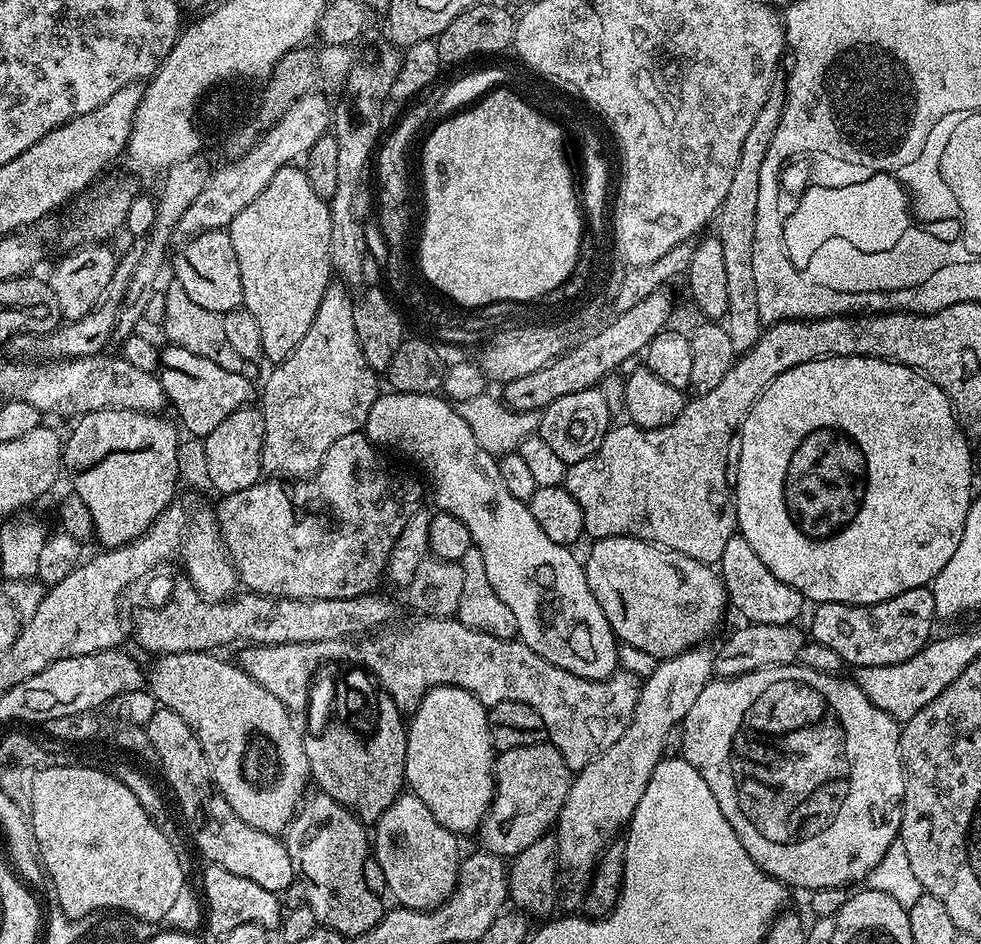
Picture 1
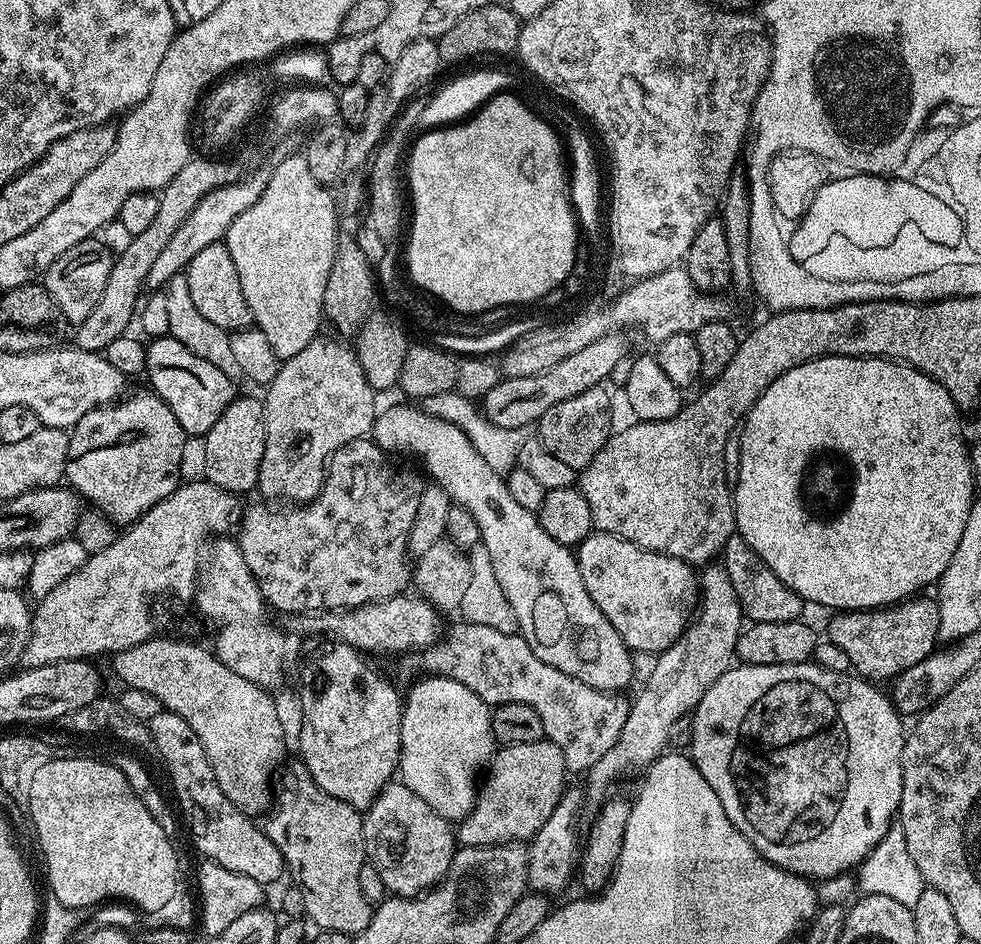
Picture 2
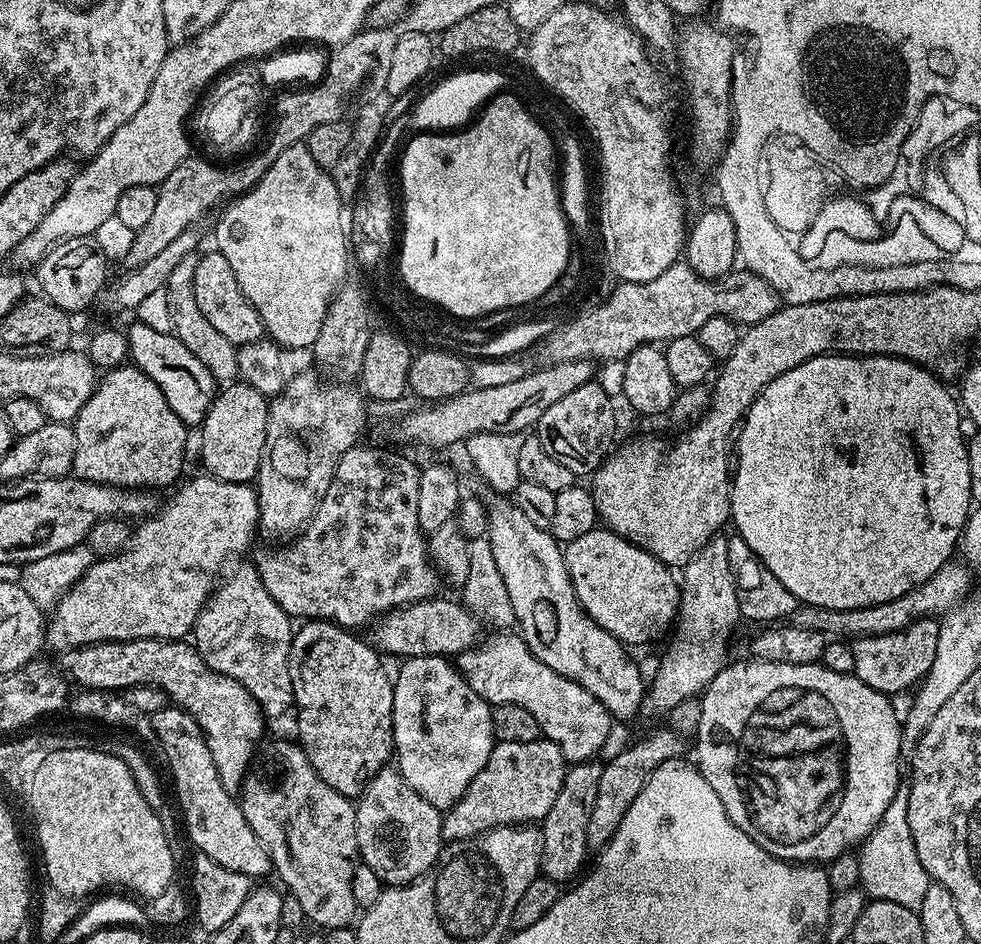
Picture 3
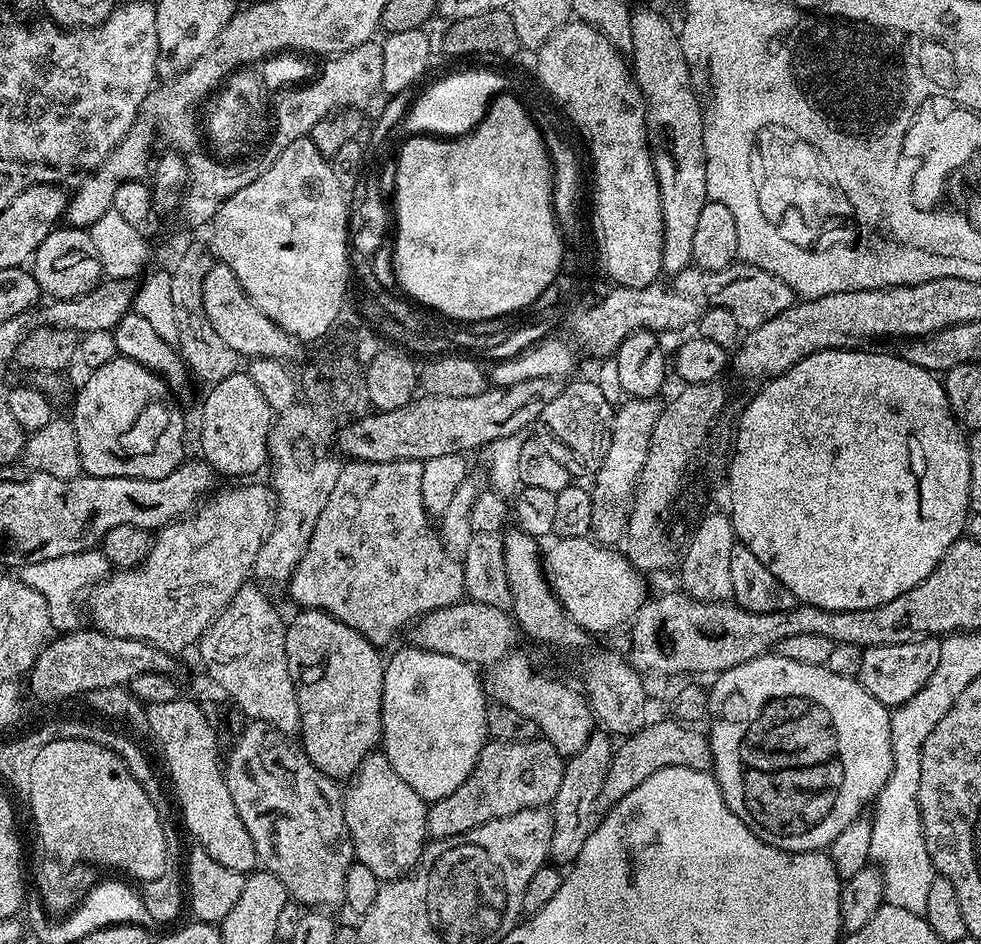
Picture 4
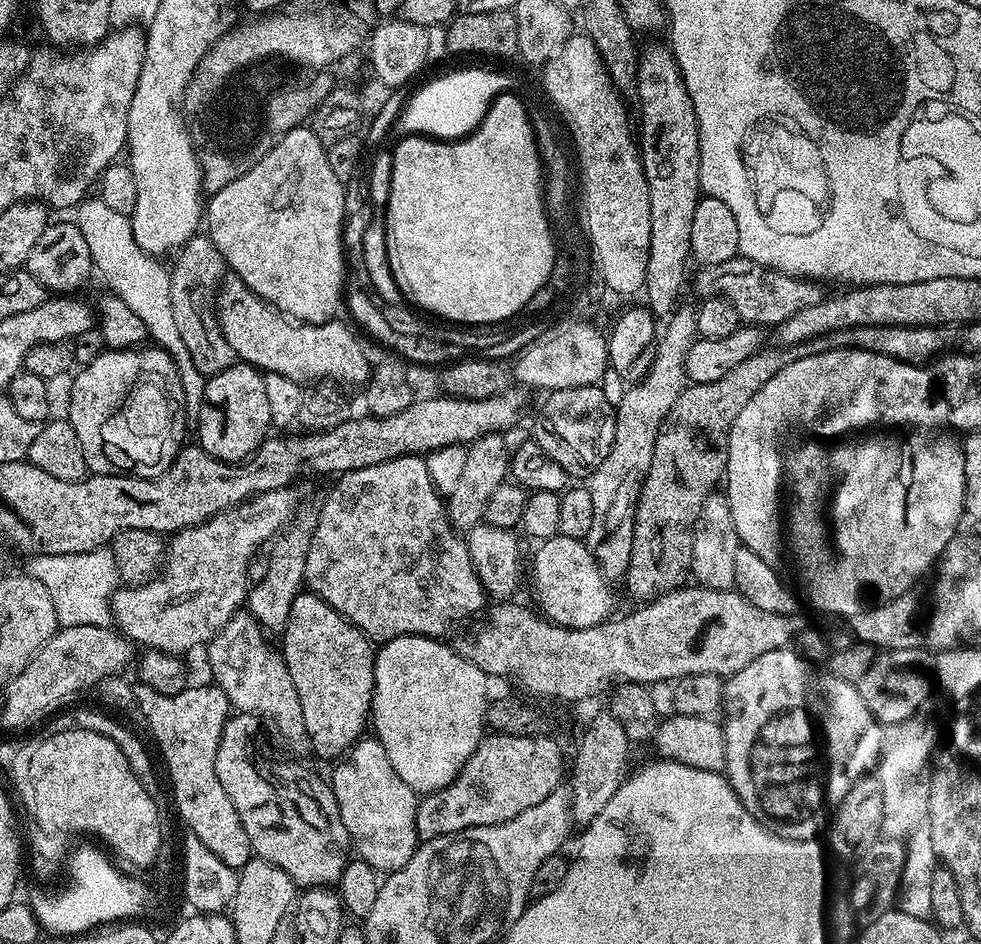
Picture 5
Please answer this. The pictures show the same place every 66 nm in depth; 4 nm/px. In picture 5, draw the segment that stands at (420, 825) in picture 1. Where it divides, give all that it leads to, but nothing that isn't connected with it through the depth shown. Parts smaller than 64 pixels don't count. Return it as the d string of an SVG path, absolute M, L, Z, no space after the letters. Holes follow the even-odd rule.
M361 738L336 766L330 775L332 793L340 807L342 826L346 826L355 855L380 874L396 872L406 866L418 847L418 794L398 778L398 770L394 770L390 758L386 758L386 746L375 738Z

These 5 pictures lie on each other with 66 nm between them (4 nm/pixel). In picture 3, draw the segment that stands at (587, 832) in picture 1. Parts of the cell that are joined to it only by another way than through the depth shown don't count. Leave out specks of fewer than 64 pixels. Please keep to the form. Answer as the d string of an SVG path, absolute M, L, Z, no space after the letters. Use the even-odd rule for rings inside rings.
M723 535L714 537L694 558L690 558L688 564L683 565L679 573L678 583L680 585L680 611L675 621L676 637L672 645L665 650L660 660L658 674L647 685L646 704L656 712L672 712L678 706L678 702L699 697L707 688L708 683L722 671L725 664L729 663L728 638L732 627L741 623L740 607L738 606L738 594L734 586L734 574L730 570L730 550L727 539Z

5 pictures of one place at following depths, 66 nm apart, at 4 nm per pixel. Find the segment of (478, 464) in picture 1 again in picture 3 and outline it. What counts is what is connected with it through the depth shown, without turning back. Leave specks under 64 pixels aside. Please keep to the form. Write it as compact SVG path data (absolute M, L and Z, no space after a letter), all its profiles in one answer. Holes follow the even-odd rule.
M507 495L489 497L490 550L494 550L494 562L498 562L502 582L506 582L519 635L528 643L528 649L550 670L590 690L612 717L634 715L646 700L646 681L640 677L639 663L628 657L629 649L620 639L599 628L584 613L574 594L561 545L549 529L532 525Z

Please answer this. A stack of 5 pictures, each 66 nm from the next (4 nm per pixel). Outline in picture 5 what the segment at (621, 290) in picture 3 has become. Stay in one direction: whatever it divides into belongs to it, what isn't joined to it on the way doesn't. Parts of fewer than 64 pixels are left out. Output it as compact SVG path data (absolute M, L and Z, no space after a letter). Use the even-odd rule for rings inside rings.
M737 255L730 262L722 262L718 266L701 267L696 276L697 297L723 296L738 310L741 321L748 326L779 326L786 322L798 310L806 310L806 306L814 306L814 302L825 299L821 285L815 280L806 280L802 276L791 276L773 268L762 266L758 262Z

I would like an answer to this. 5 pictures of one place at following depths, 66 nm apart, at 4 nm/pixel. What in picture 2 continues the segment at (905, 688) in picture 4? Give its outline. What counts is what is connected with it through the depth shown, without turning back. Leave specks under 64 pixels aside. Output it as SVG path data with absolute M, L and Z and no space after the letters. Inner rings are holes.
M909 598L900 601L895 606L875 610L841 611L839 614L833 615L836 617L829 622L828 632L826 632L827 639L831 640L834 646L840 647L850 657L852 668L863 679L869 682L881 682L880 680L891 682L906 670L910 670L912 666L918 666L918 662L925 660L931 652L937 651L938 641L940 640L938 603L935 599L920 599L924 598Z

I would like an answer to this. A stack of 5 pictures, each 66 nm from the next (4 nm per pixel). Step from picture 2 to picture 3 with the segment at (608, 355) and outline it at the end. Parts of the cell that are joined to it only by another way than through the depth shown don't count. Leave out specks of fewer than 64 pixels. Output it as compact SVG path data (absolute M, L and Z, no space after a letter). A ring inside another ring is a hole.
M571 360L570 362L540 366L537 367L537 372L525 371L524 376L516 379L515 382L509 382L502 386L490 386L490 390L472 388L449 400L441 400L431 406L420 406L415 412L399 417L400 436L408 444L421 444L422 447L428 448L431 444L458 443L459 445L468 437L483 432L498 435L514 434L515 432L527 433L529 430L535 429L542 414L546 414L546 410L550 410L550 406L554 406L554 402L559 402L561 398L566 398L566 394L578 390L578 386L593 383L594 368L592 372L592 367L594 367L592 360Z

